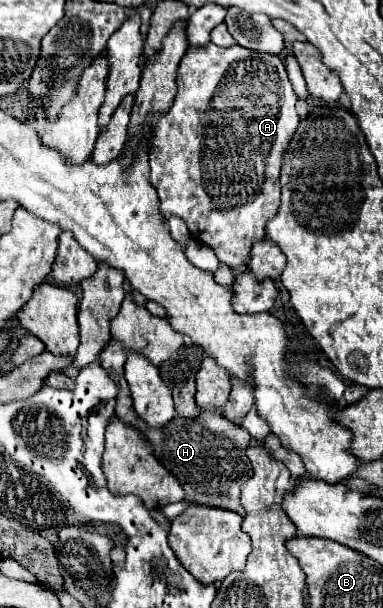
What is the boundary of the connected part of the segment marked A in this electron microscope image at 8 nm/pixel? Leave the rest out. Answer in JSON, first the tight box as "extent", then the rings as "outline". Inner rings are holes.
{"extent":[150,42,298,268],"outline":[[[208,42],[202,48],[188,48],[184,58],[180,60],[176,84],[178,84],[178,92],[176,92],[174,104],[164,116],[160,116],[158,126],[154,130],[154,138],[152,138],[152,146],[150,146],[150,184],[158,192],[160,212],[162,212],[164,218],[180,216],[188,224],[192,238],[210,246],[216,252],[216,256],[222,264],[236,268],[250,256],[252,240],[266,236],[266,224],[278,212],[278,204],[280,204],[280,184],[278,184],[278,180],[280,180],[280,170],[282,170],[282,156],[288,150],[288,144],[290,144],[290,140],[292,140],[292,136],[298,128],[298,114],[296,114],[298,96],[292,90],[292,84],[288,80],[288,72],[286,72],[282,58],[272,56],[272,54],[254,52],[254,50],[242,48],[238,44],[228,46],[228,48],[220,48],[212,42]]]}

